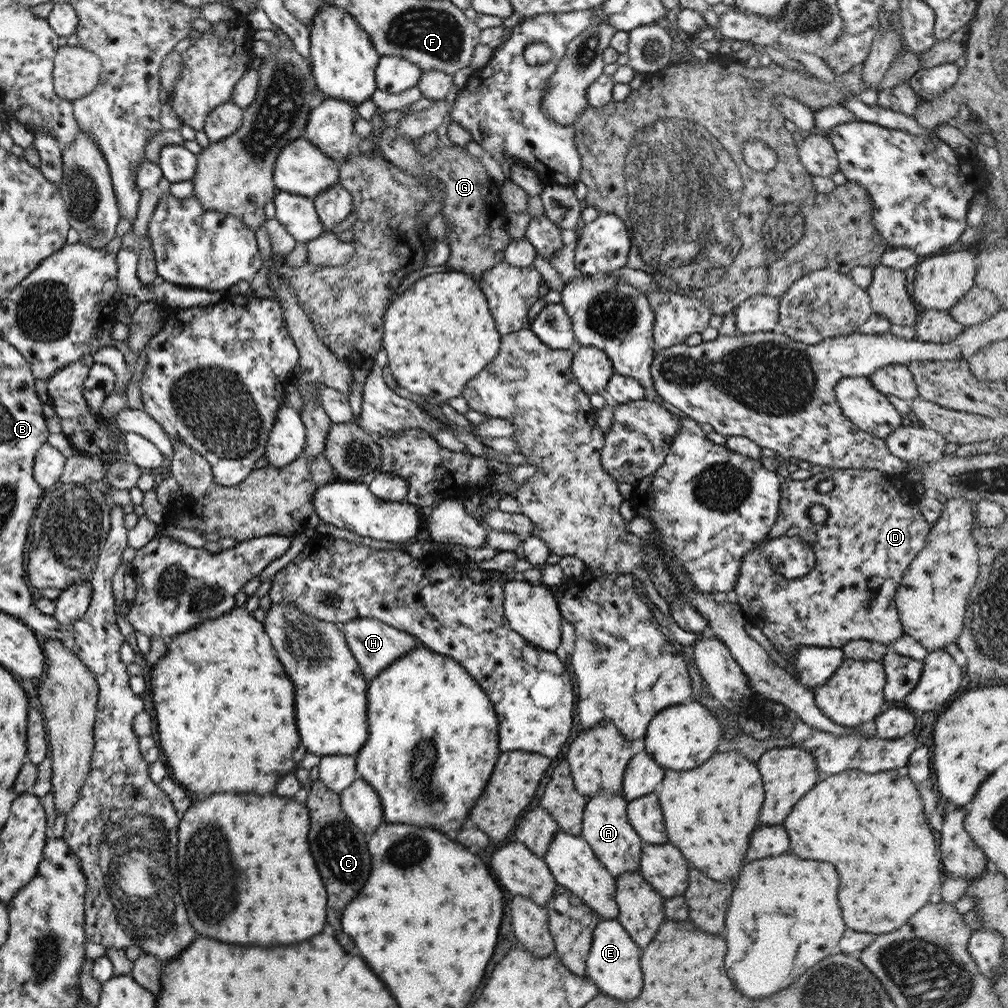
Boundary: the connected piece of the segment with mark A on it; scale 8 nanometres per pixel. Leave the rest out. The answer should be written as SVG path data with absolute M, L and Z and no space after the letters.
M599 791L586 799L582 813L580 837L590 846L598 861L607 869L611 878L624 872L637 871L642 840L626 819L627 801L622 795Z

